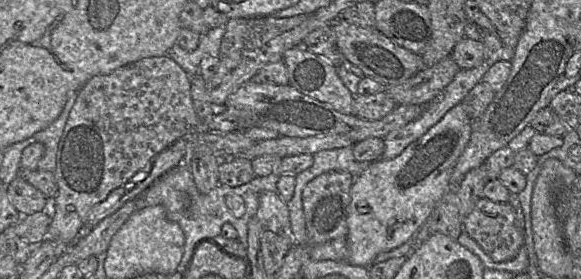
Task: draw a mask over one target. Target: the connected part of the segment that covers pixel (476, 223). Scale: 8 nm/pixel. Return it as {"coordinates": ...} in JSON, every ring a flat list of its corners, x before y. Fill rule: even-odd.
{"coordinates":[[482,197,471,213,463,219,462,225,464,232,476,241,494,262,515,258,525,242,525,221,522,209,515,210,509,202,496,203]]}

